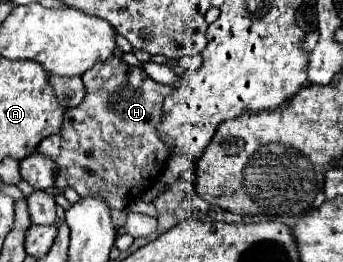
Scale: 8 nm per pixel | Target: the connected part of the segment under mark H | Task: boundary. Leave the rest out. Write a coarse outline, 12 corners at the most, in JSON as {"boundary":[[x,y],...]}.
{"boundary":[[111,56],[37,152],[123,210],[151,188],[171,86]]}

